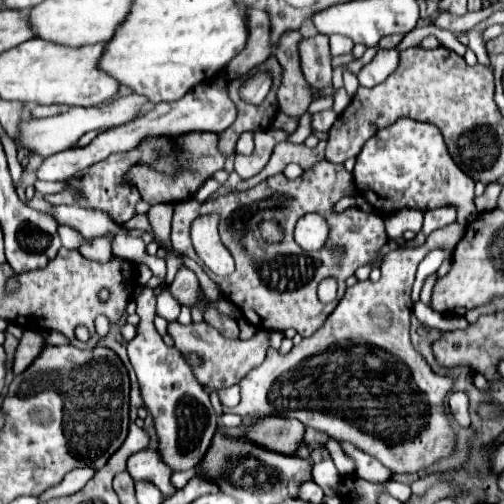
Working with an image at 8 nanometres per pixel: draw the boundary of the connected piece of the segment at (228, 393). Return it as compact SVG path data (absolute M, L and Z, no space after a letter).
M239 385L231 387L231 389L223 389L219 391L219 399L223 403L225 409L233 409L239 401L241 401L241 395L239 395Z

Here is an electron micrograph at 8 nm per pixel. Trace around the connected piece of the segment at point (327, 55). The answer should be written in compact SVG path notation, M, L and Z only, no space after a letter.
M315 35L311 39L303 39L299 45L301 53L301 69L305 75L305 81L311 87L313 99L321 97L321 91L331 85L333 65L331 65L331 49L329 49L329 37Z

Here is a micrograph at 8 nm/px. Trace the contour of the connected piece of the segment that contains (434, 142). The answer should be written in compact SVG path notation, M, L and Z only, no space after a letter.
M403 117L377 131L357 155L353 179L357 191L381 217L401 209L417 209L425 213L437 207L453 205L457 209L457 223L467 227L479 215L473 203L475 181L453 163L443 143L441 131L431 123Z

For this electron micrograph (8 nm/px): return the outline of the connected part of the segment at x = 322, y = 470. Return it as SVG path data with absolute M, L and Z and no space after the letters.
M323 459L323 461L313 465L313 481L321 485L325 495L335 495L337 493L337 485L341 481L341 475L335 469L331 459Z

